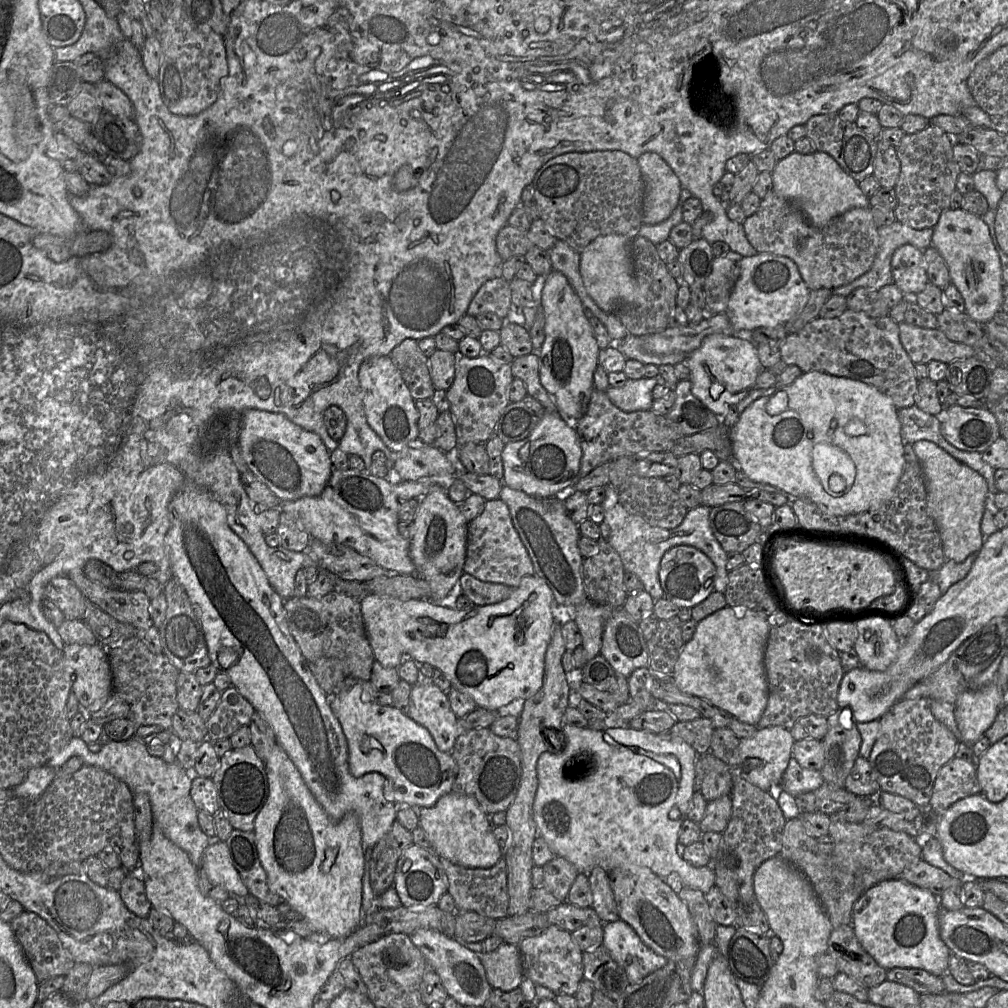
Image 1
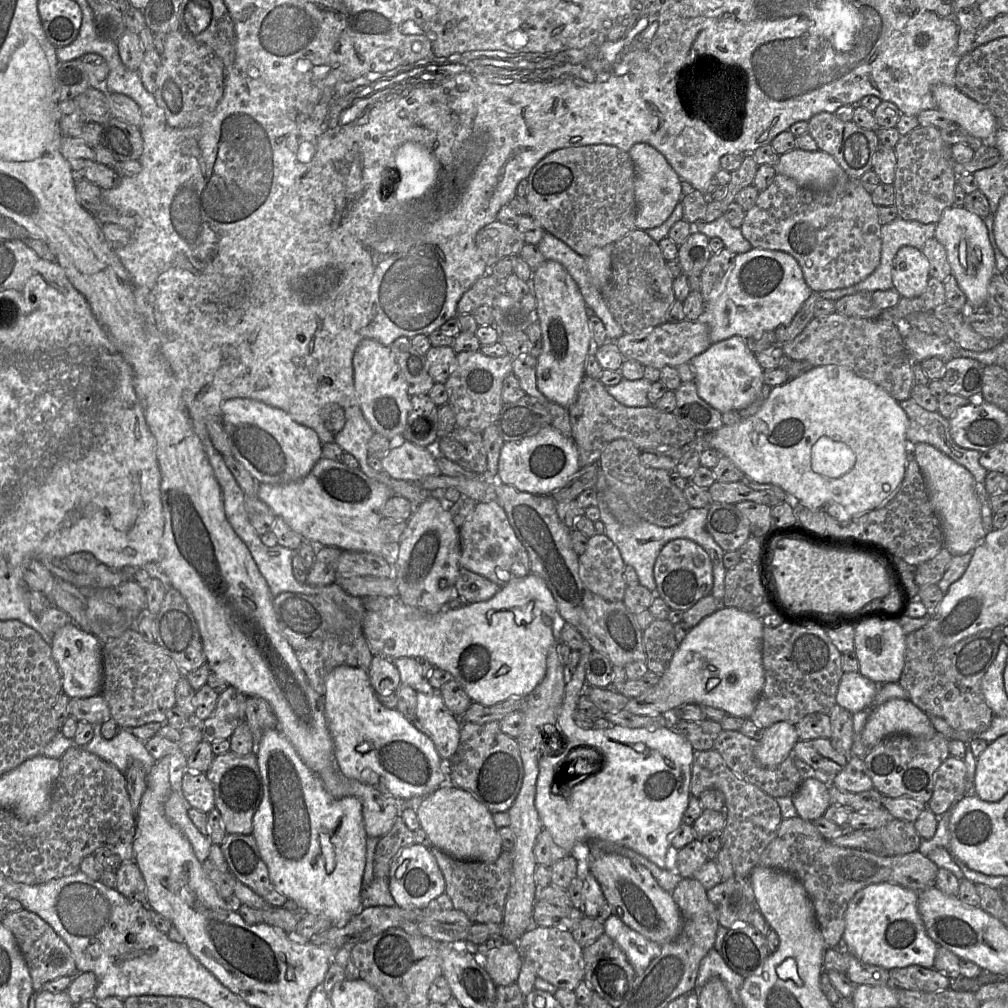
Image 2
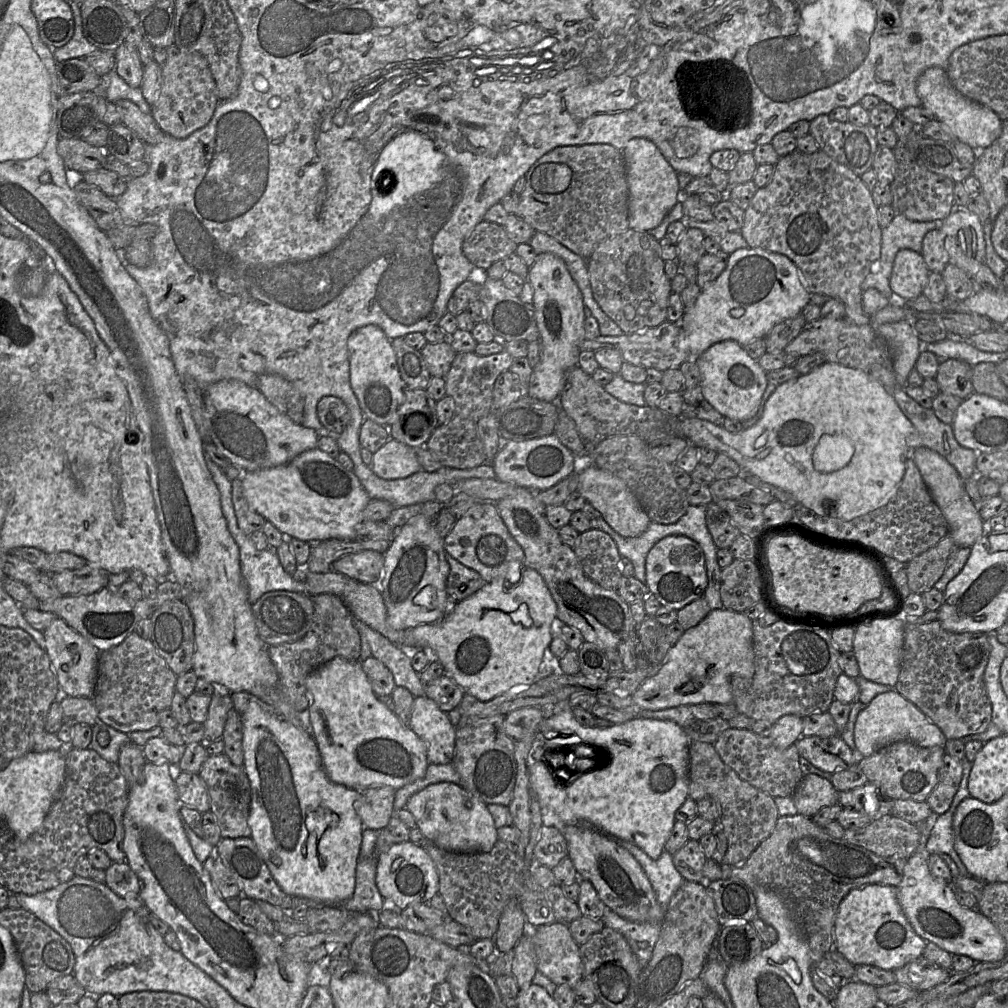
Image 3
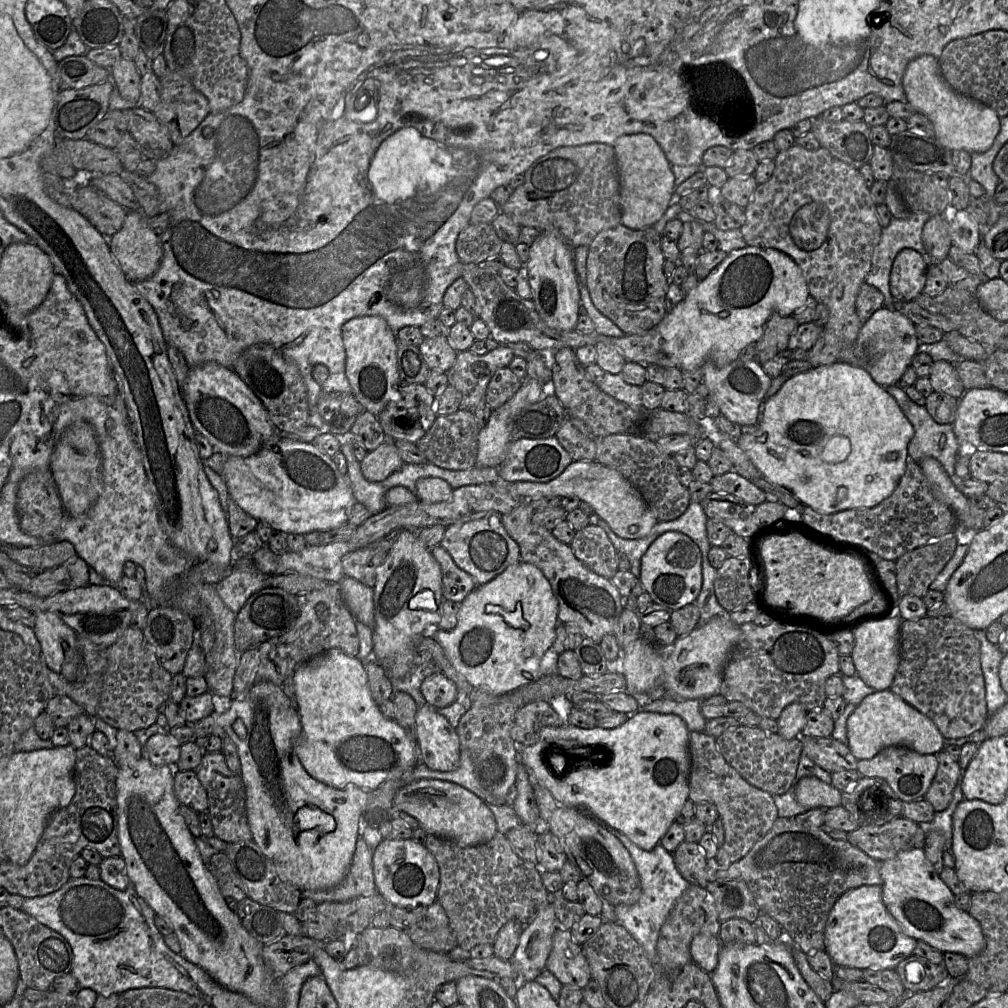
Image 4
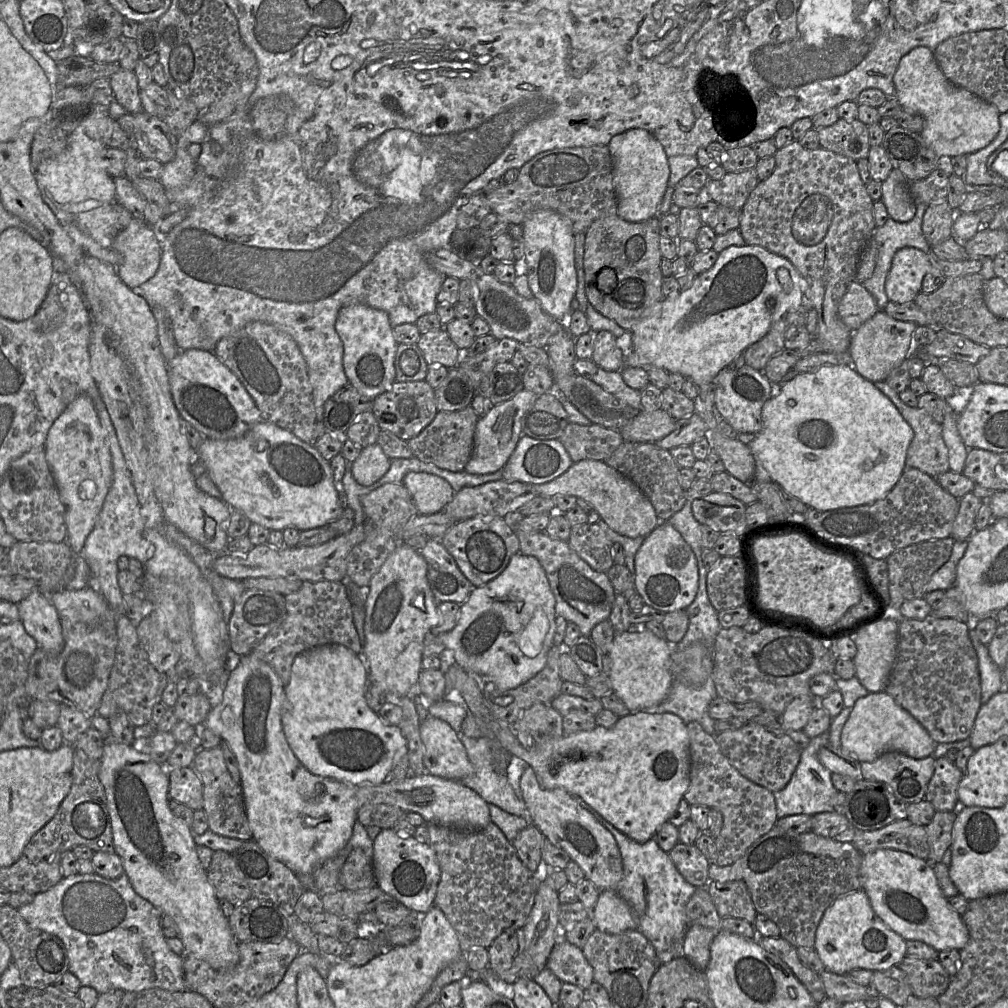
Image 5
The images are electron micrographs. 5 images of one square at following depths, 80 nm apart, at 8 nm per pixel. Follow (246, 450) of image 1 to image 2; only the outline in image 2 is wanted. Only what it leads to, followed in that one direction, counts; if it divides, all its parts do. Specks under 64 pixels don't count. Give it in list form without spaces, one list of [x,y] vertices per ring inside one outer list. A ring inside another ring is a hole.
[[[231,398],[222,404],[221,422],[229,439],[233,456],[259,483],[284,484],[305,477],[323,457],[322,443],[310,427],[295,420],[283,409],[251,398]]]

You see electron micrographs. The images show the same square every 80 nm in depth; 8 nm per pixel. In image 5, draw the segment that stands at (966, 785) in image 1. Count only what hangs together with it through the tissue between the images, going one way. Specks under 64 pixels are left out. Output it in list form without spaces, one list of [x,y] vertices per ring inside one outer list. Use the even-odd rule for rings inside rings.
[[[945,756],[935,760],[935,770],[931,777],[924,799],[932,804],[936,811],[953,811],[957,803],[957,789],[962,772],[955,766],[954,762],[949,761]]]

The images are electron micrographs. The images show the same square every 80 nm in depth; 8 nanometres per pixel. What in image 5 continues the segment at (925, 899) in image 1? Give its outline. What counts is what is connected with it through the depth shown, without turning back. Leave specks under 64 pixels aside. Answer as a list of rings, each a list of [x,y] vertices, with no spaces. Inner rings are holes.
[[[863,889],[838,897],[825,911],[817,927],[814,950],[827,972],[847,975],[853,970],[881,971],[899,965],[907,955],[906,940],[891,930],[873,910]]]

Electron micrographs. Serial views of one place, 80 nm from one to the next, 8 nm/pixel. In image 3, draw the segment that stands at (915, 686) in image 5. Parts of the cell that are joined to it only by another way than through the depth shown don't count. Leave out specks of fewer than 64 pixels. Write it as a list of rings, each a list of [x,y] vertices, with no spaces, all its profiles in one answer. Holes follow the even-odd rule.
[[[932,620],[926,623],[905,623],[905,633],[904,633],[904,643],[902,650],[902,662],[901,670],[897,683],[894,690],[899,694],[904,696],[907,700],[916,705],[930,721],[936,724],[947,740],[959,739],[965,736],[970,736],[973,734],[978,734],[984,732],[991,722],[992,716],[992,706],[991,701],[987,695],[985,683],[984,683],[984,671],[987,666],[989,656],[990,656],[991,646],[988,641],[986,633],[975,633],[975,632],[963,632],[963,633],[953,633],[945,630],[938,620]]]

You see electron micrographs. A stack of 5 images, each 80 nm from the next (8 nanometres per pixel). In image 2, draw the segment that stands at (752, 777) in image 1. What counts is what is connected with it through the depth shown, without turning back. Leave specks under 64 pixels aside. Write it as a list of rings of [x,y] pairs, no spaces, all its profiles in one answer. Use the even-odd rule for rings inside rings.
[[[786,721],[776,722],[766,728],[757,740],[754,756],[758,762],[768,768],[774,768],[783,762],[799,740],[796,726]]]

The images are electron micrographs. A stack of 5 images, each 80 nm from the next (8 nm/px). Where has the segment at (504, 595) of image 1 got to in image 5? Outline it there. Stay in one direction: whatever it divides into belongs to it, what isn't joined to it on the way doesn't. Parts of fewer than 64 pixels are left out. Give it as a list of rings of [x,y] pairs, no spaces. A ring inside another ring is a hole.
[[[429,539],[419,552],[427,562],[427,579],[436,601],[463,604],[474,586],[440,539]]]

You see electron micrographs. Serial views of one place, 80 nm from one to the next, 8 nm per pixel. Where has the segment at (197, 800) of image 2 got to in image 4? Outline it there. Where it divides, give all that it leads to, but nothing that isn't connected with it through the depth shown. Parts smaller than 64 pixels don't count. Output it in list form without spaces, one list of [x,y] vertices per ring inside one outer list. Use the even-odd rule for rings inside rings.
[[[195,770],[174,772],[174,794],[180,804],[186,805],[197,813],[207,811],[207,792],[197,777]]]

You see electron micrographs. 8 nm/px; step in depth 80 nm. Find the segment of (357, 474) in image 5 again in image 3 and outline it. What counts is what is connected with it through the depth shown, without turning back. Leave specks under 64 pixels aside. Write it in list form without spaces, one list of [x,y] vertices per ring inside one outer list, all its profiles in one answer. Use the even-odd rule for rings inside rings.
[[[390,437],[383,447],[373,453],[371,470],[382,479],[395,480],[406,478],[422,468],[414,448]]]

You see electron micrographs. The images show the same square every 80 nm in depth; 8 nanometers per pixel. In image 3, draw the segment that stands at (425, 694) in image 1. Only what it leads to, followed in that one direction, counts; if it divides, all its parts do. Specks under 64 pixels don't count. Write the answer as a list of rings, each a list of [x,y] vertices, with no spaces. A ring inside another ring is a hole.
[[[426,695],[415,697],[409,727],[424,742],[428,764],[452,762],[456,728],[434,700]]]

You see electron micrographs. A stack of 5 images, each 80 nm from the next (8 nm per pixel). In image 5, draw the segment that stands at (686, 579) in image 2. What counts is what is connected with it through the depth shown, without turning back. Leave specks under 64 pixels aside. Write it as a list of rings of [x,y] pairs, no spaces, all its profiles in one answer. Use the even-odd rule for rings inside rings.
[[[660,522],[648,534],[635,556],[635,588],[646,605],[663,613],[685,610],[698,590],[695,554],[681,534],[668,522]]]

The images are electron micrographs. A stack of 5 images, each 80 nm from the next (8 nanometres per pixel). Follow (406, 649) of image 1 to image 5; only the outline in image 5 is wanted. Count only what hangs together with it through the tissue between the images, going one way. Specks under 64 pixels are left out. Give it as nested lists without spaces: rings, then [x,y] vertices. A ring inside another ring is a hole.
[[[516,553],[507,567],[485,585],[474,587],[460,607],[456,626],[449,632],[438,634],[446,648],[452,652],[457,664],[470,674],[490,679],[501,690],[514,689],[539,673],[546,665],[553,647],[556,628],[555,596],[545,571],[533,556]]]

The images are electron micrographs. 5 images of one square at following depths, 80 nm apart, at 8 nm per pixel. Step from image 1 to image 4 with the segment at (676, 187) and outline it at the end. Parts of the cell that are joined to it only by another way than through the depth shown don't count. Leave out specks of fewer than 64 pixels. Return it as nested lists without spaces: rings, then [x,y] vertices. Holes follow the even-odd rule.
[[[647,133],[625,134],[613,144],[619,173],[622,224],[643,230],[661,219],[670,205],[675,189],[675,176],[658,142]]]

